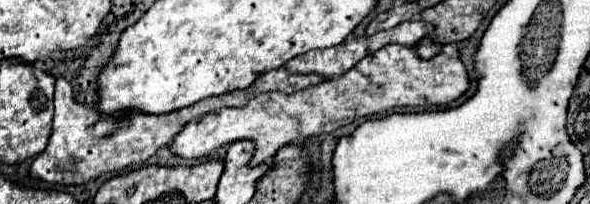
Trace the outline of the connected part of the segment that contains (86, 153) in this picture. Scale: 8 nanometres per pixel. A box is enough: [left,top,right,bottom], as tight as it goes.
[31,67,323,185]

